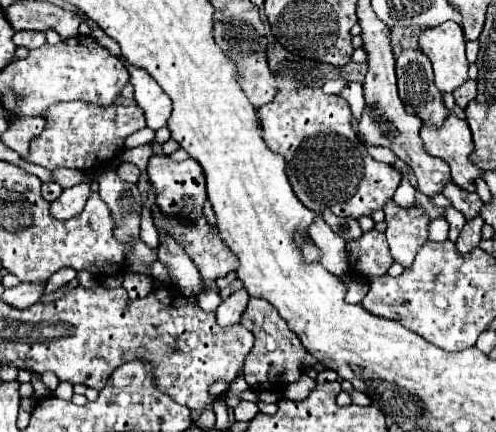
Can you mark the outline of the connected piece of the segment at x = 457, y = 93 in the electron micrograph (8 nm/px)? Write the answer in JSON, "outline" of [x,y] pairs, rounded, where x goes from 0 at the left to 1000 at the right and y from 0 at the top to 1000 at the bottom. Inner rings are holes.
{"outline":[[[942,183],[925,206],[913,211],[913,225],[917,225],[917,234],[921,234],[921,243],[925,243],[929,252],[938,252],[938,243],[942,243],[958,220],[962,220],[962,206],[958,206],[958,188],[954,188],[954,183]]]}

